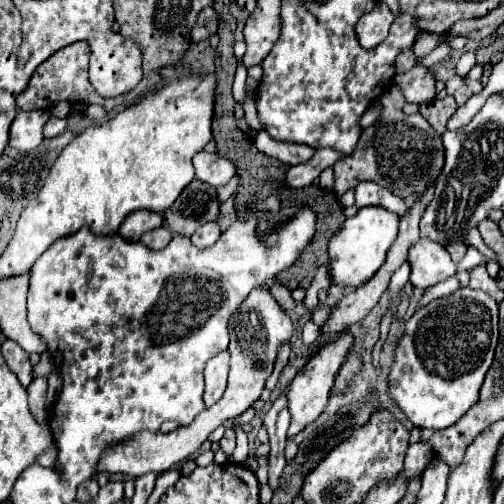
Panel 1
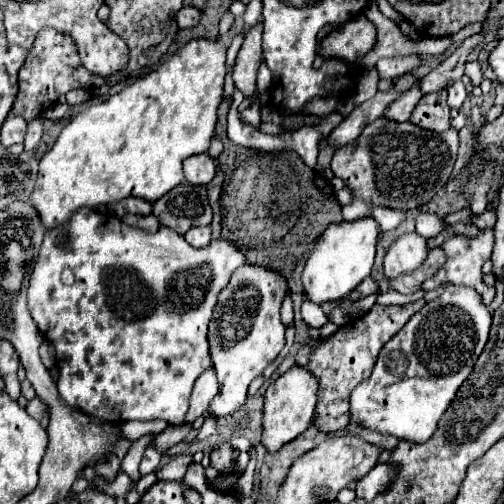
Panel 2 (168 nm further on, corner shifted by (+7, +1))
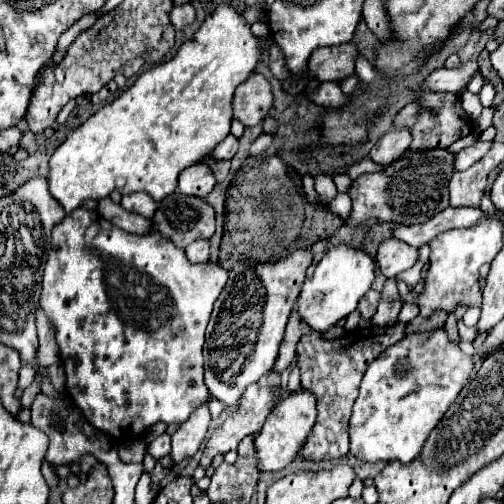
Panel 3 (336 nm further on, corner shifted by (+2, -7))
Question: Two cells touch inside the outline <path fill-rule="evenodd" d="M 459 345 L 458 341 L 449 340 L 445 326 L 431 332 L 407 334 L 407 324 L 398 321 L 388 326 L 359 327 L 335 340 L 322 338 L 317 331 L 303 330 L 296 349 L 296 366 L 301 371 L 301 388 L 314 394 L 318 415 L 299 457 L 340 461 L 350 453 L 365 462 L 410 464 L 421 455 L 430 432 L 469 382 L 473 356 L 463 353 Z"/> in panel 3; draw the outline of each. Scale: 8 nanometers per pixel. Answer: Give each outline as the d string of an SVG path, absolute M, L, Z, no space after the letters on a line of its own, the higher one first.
M398 322L388 326L368 325L367 328L357 328L347 331L343 336L335 340L322 338L320 333L309 329L303 330L302 336L296 349L296 363L301 371L301 388L314 394L317 402L317 420L311 429L310 436L306 437L305 445L302 445L299 457L302 459L322 460L326 458L337 458L333 461L340 461L342 457L350 453L349 423L352 414L352 407L359 393L365 371L387 348L399 342L407 334L407 324Z
M441 326L431 332L406 334L379 355L365 371L352 407L348 432L350 454L365 462L398 461L403 465L410 464L419 457L430 432L457 399L473 372L473 356L463 353L459 345L458 341L449 340L445 326Z

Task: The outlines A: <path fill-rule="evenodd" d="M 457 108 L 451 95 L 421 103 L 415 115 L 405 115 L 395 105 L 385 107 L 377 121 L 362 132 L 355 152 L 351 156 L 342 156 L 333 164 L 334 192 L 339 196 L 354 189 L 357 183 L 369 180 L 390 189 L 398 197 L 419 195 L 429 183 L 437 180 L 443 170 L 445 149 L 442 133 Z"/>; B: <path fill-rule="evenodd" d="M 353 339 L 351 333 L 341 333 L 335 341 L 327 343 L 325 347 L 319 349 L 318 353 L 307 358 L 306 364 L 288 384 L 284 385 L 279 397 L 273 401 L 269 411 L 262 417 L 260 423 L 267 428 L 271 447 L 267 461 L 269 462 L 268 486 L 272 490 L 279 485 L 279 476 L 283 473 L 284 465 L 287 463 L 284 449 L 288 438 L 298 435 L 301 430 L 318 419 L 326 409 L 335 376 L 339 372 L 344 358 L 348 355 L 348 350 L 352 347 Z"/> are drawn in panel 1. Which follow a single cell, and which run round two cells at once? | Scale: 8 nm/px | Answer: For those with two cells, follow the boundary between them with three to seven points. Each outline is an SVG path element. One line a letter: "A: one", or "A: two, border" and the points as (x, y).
A: two, border (418, 113), (430, 124), (441, 134)
B: two, border (289, 383), (287, 396), (289, 423), (286, 431), (288, 437)

